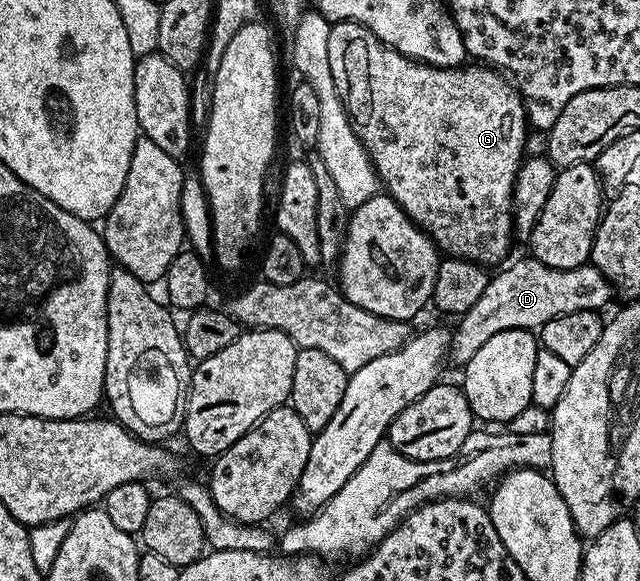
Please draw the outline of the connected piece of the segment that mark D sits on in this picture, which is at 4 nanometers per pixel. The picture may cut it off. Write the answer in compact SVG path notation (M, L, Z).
M535 257L509 262L491 276L482 292L482 297L470 305L466 314L459 316L457 327L452 331L452 345L448 348L448 359L463 365L494 337L506 329L539 329L554 317L579 311L600 311L611 301L614 288L600 270L591 265L574 269L554 269L539 263Z

